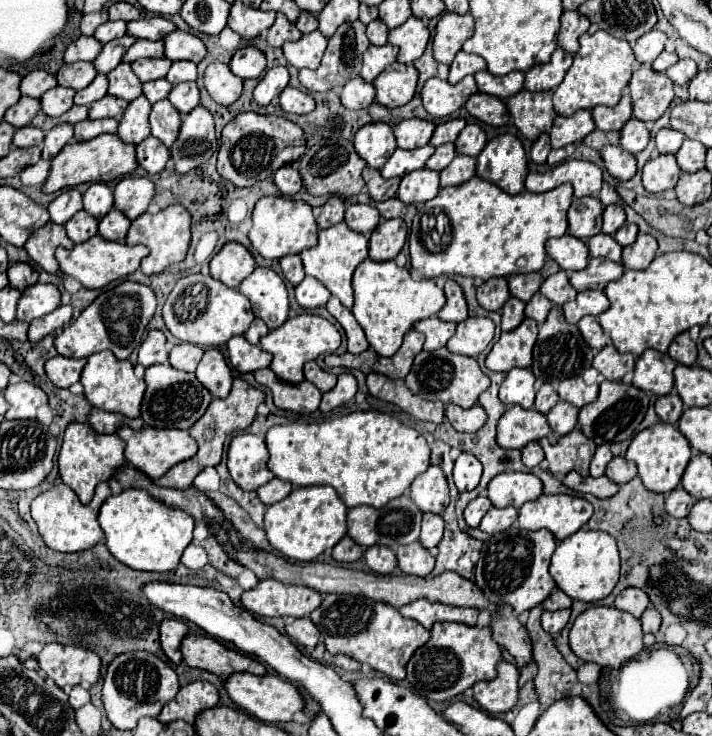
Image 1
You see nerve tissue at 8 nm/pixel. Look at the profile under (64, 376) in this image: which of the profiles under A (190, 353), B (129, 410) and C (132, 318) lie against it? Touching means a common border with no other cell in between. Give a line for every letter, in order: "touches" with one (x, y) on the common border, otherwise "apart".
A: apart
B: touches (82, 369)
C: touches (71, 357)

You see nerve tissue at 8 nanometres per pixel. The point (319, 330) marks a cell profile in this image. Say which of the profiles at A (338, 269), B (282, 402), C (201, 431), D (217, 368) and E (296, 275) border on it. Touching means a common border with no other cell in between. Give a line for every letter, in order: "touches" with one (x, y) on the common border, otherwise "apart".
A: apart
B: touches (282, 379)
C: apart
D: apart
E: apart

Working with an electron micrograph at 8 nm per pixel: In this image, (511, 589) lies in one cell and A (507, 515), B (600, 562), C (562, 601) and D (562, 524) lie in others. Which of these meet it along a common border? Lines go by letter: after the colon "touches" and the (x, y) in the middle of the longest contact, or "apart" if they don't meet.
A: touches (503, 530)
B: touches (549, 566)
C: touches (548, 595)
D: touches (538, 529)

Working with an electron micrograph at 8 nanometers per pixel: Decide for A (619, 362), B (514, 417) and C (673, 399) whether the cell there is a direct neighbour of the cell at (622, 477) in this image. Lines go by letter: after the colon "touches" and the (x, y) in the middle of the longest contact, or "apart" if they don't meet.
A: apart
B: apart
C: apart

